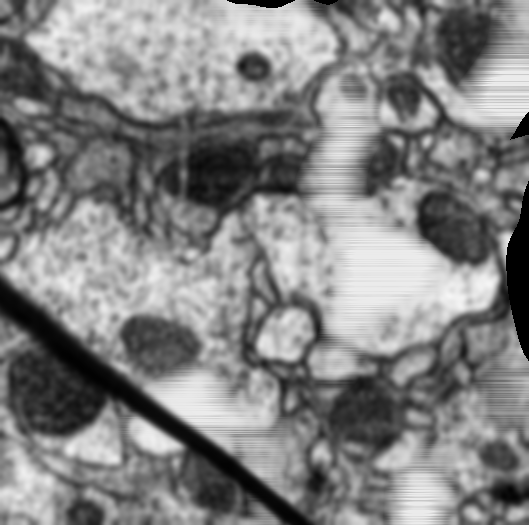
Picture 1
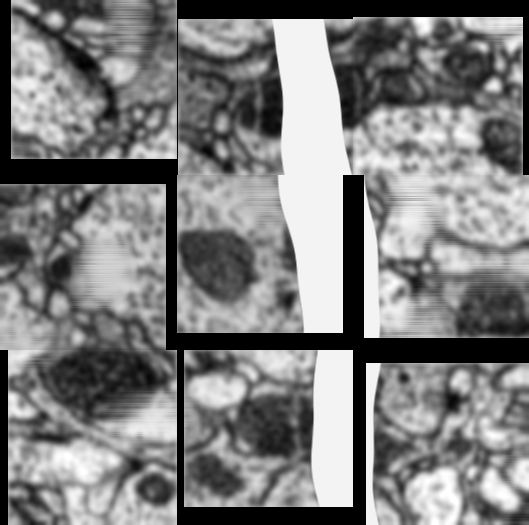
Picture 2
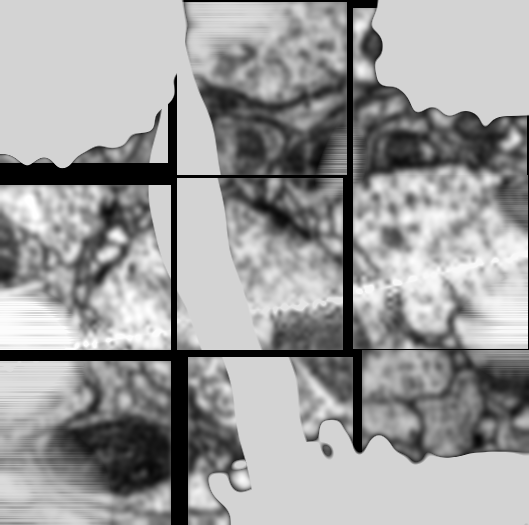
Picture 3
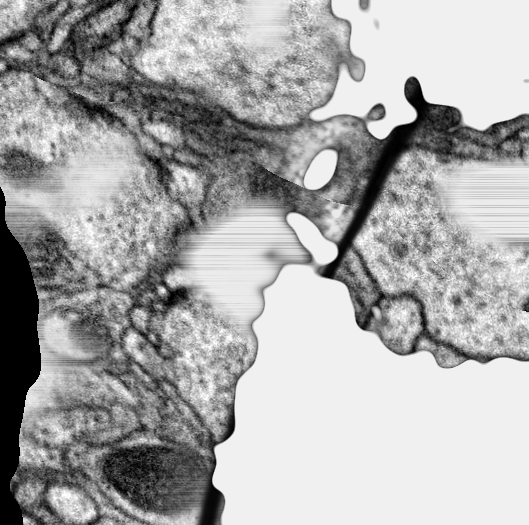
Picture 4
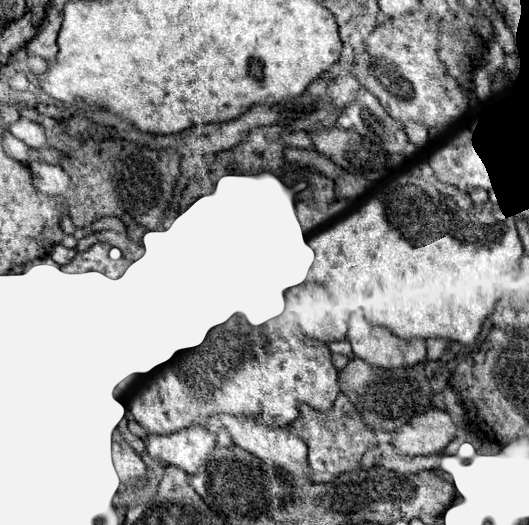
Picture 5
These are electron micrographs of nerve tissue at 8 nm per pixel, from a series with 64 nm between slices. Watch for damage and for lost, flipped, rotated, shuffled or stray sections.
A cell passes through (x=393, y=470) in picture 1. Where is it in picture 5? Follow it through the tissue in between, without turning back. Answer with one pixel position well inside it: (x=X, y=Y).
(x=430, y=433)

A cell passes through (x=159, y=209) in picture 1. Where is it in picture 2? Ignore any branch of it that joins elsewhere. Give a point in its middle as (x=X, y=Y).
(x=236, y=151)

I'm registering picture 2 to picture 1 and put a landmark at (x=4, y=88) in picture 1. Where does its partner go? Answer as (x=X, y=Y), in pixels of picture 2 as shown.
(x=62, y=13)

